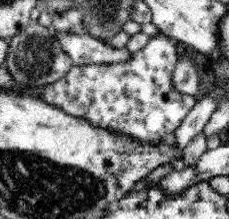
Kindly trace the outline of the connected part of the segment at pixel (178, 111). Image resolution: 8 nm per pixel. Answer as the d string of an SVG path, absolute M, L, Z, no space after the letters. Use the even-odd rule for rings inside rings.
M160 34L152 37L143 50L131 54L131 60L128 63L74 65L64 78L45 86L42 99L52 106L64 109L64 112L71 113L72 116L84 117L100 128L135 137L144 144L160 144L160 140L167 135L172 135L182 124L184 117L197 101L194 96L176 92L172 85L175 66L179 63L177 43L164 34Z

